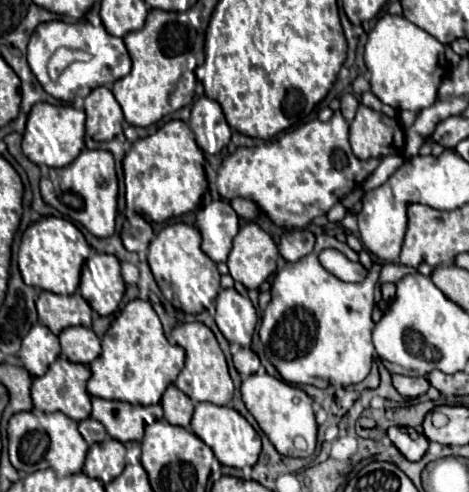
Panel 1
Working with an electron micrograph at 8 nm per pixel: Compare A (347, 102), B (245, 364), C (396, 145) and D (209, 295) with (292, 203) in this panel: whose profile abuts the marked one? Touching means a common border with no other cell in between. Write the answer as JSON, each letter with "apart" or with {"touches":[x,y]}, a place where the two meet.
{"A":{"touches":[343,117]},"B":"apart","C":{"touches":[354,152]},"D":"apart"}

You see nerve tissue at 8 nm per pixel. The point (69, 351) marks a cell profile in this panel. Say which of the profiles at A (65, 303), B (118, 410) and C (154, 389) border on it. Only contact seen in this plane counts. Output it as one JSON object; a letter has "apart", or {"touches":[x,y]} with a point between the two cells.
{"A":{"touches":[74,325]},"B":"apart","C":{"touches":[99,353]}}

